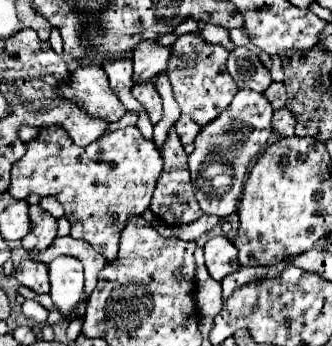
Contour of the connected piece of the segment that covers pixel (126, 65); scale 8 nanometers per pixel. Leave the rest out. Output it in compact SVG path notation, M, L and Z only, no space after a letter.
M107 60L103 64L103 70L107 72L111 88L117 94L117 98L121 100L121 104L125 106L125 110L137 116L137 128L141 130L141 134L143 136L151 136L153 134L153 126L149 122L147 110L131 96L133 62L131 60Z

